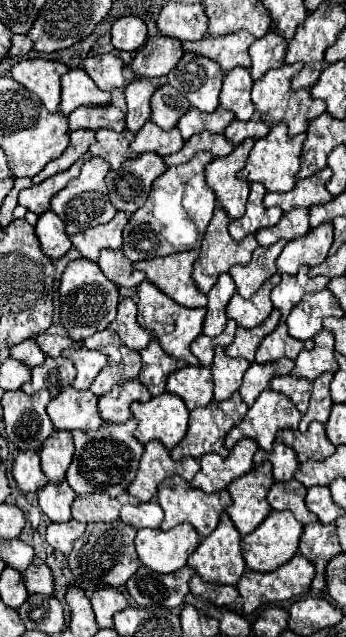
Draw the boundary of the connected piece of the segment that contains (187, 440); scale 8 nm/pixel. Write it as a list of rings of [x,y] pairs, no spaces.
[[[234,394],[232,398],[224,400],[224,402],[212,402],[200,410],[192,410],[190,412],[190,428],[186,432],[186,436],[182,438],[182,442],[170,452],[172,460],[174,462],[180,462],[184,458],[200,458],[202,454],[208,454],[208,452],[216,452],[220,456],[228,456],[228,450],[224,448],[224,438],[228,434],[230,428],[238,426],[242,422],[242,418],[246,416],[248,412],[248,406],[242,402],[242,398],[238,394]]]

